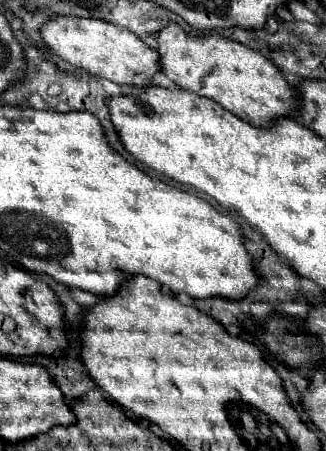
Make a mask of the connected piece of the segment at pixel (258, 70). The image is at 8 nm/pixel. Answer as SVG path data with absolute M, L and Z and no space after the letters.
M177 23L155 33L161 71L181 89L213 99L251 125L269 125L273 117L295 115L297 93L281 77L281 71L259 51L221 35L191 37Z

